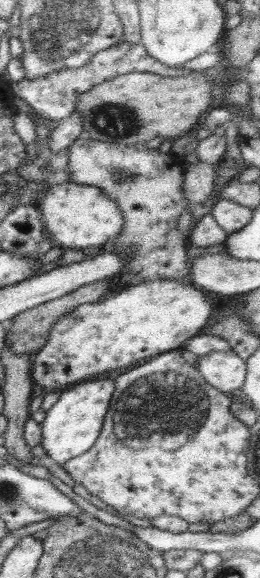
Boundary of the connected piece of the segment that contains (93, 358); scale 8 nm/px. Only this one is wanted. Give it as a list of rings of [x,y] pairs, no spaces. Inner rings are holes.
[[[157,279],[137,285],[123,286],[95,303],[80,305],[76,311],[61,317],[49,332],[47,344],[31,358],[33,382],[49,391],[63,391],[74,384],[101,378],[113,370],[125,370],[141,365],[159,354],[180,350],[191,337],[199,335],[215,304],[201,288],[191,283]]]

